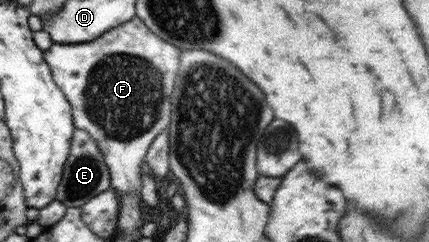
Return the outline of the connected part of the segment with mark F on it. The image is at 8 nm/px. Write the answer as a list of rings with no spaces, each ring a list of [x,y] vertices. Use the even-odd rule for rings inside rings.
[[[137,16],[92,41],[74,44],[54,43],[48,51],[43,52],[43,57],[50,66],[53,81],[70,102],[75,128],[88,132],[100,147],[108,166],[111,187],[117,193],[136,193],[144,211],[150,206],[142,200],[140,194],[140,170],[154,139],[170,125],[170,95],[174,91],[176,71],[180,69],[180,53],[182,51],[178,47],[156,37]]]

